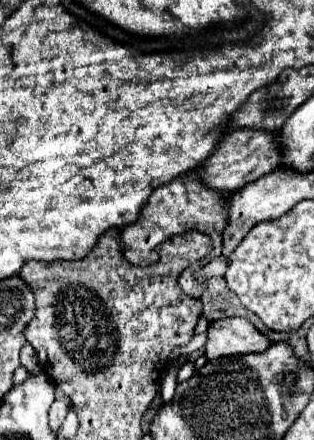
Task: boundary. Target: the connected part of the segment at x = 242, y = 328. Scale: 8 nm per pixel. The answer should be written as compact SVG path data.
M226 317L210 323L208 337L204 345L204 355L208 361L228 355L260 353L270 347L266 335L262 335L244 317Z

